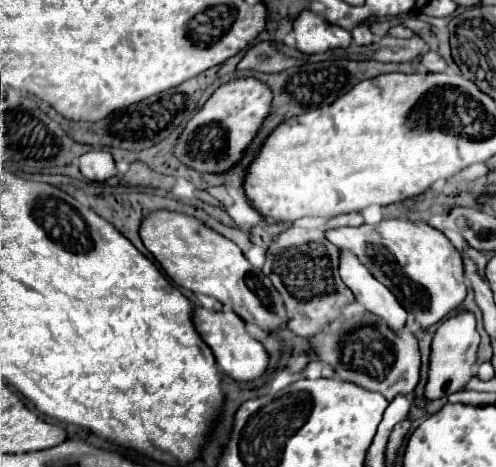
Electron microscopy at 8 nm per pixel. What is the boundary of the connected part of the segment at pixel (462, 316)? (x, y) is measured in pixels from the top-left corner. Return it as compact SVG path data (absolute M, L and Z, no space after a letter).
M459 312L447 320L441 320L431 346L431 368L425 386L425 396L435 400L461 390L465 382L475 374L473 366L477 346L479 346L479 334L475 332L475 316L471 312Z

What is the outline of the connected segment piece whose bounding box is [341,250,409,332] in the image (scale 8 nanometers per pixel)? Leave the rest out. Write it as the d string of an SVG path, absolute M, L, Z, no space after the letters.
M341 250L341 278L355 294L355 300L375 316L383 318L393 332L401 332L405 328L409 316L407 310L397 302L389 288L377 282L369 270L347 250Z

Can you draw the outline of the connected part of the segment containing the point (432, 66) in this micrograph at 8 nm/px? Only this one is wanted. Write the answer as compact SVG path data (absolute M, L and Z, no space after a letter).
M427 50L421 58L421 66L429 72L445 72L447 70L447 62L433 50Z

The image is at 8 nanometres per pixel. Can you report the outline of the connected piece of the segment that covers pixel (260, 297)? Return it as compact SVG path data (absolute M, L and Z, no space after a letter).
M159 210L141 224L141 240L165 274L181 288L205 294L233 308L245 322L255 322L265 334L277 334L287 326L289 314L271 280L253 268L237 244L213 232L199 220L169 210Z

